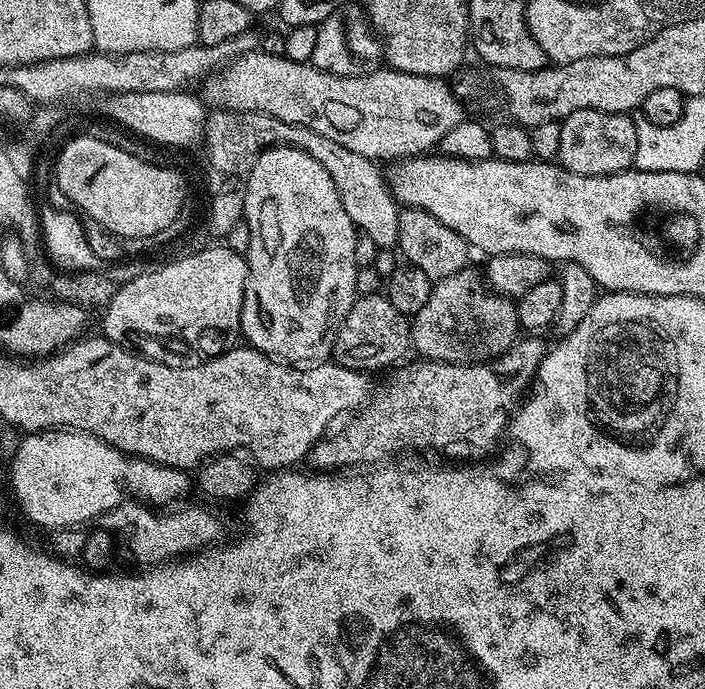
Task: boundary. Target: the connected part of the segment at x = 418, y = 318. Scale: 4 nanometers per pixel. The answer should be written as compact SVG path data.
M469 266L461 272L450 274L450 278L442 278L435 281L430 294L430 302L418 310L416 316L411 317L412 342L411 347L416 348L425 360L441 360L447 364L483 364L497 360L502 354L512 349L521 335L520 319L516 309L517 301L510 300L506 296L500 296L491 291L485 277L480 276Z

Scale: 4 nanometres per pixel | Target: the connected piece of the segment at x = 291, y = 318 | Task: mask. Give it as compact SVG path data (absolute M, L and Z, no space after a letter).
M278 144L268 148L254 162L243 185L244 219L250 226L250 246L246 253L248 281L242 302L240 331L251 347L292 366L324 362L332 355L338 330L350 314L358 295L354 246L358 229L350 222L334 178L326 174L322 162L310 158L306 150Z

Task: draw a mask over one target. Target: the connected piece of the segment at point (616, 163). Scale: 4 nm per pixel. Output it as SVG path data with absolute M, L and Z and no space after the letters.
M574 110L562 121L562 143L558 145L560 155L558 163L561 168L583 176L613 176L615 172L629 171L636 163L638 150L638 130L631 115L623 112L603 112L602 110Z

